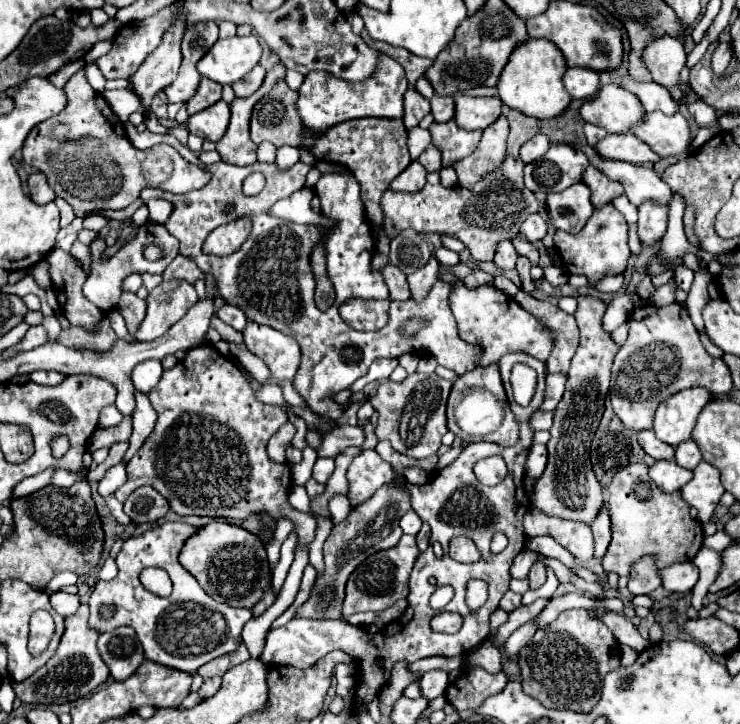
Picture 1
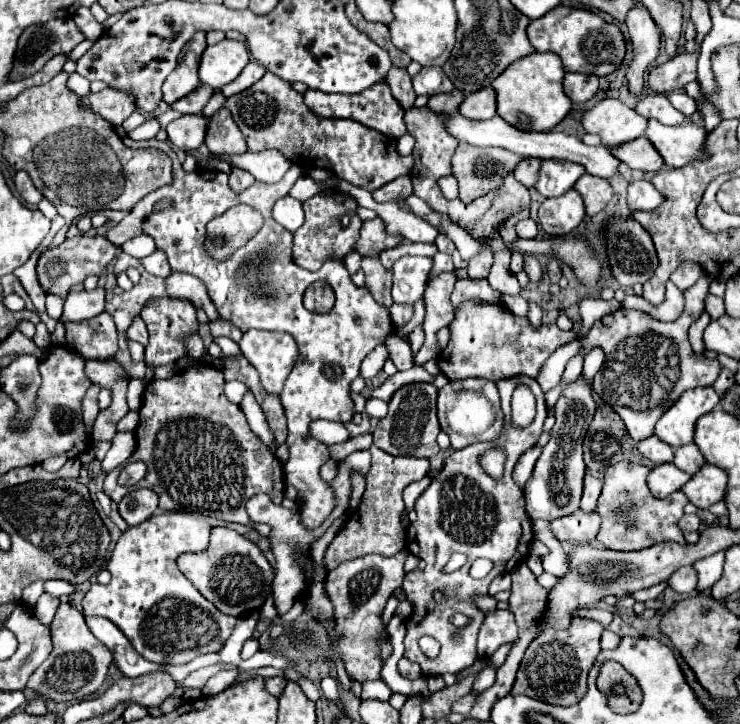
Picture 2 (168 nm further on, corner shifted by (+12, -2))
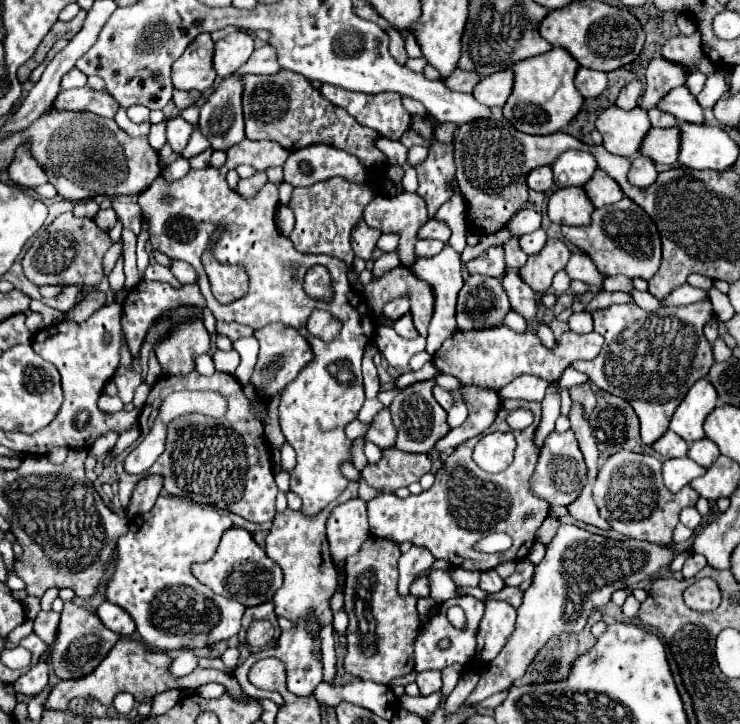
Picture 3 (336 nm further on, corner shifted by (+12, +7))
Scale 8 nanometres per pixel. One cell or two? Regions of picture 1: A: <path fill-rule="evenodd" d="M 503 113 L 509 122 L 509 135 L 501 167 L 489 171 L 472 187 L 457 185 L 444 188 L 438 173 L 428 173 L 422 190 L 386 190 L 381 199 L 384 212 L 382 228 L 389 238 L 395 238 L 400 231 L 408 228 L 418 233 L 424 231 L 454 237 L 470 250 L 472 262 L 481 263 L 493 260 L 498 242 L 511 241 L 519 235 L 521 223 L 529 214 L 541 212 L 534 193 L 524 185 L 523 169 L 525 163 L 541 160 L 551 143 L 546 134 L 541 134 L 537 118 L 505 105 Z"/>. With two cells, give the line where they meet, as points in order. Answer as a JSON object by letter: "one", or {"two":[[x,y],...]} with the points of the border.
{"A":{"two":[[539,132],[529,137],[519,147],[519,157],[525,162]]}}

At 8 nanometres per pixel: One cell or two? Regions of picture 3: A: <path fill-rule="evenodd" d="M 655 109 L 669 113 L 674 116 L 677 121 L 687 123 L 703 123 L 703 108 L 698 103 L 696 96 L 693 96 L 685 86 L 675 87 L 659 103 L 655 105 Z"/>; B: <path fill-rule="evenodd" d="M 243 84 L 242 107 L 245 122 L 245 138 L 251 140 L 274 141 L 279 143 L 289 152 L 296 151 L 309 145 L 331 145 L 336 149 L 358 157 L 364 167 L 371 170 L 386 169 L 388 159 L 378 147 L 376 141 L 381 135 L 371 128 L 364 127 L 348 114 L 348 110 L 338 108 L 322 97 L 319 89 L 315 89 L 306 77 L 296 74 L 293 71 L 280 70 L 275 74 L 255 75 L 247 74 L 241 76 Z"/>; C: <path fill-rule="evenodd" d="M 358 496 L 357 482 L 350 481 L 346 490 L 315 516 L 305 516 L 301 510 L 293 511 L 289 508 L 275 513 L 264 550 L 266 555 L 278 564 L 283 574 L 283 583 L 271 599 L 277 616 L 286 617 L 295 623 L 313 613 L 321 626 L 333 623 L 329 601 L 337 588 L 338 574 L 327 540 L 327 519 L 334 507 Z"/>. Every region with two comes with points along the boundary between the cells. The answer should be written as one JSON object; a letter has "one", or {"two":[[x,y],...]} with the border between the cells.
{"A":"one","B":"one","C":"one"}

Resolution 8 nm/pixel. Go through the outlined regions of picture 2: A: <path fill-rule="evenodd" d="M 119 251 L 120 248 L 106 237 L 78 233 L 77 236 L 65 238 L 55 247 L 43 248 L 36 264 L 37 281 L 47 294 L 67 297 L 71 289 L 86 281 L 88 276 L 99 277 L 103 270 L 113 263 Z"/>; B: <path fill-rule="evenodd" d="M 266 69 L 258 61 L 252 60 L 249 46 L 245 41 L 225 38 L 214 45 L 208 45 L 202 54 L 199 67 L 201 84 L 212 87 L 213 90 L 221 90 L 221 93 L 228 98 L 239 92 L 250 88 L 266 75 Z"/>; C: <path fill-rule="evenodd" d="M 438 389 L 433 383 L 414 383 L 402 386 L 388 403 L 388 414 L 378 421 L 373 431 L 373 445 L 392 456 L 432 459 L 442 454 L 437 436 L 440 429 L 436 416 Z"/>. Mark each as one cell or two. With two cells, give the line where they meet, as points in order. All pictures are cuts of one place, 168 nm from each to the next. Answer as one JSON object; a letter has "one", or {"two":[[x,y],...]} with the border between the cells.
{"A":"one","B":{"two":[[251,59],[235,78],[220,89]]},"C":"one"}

